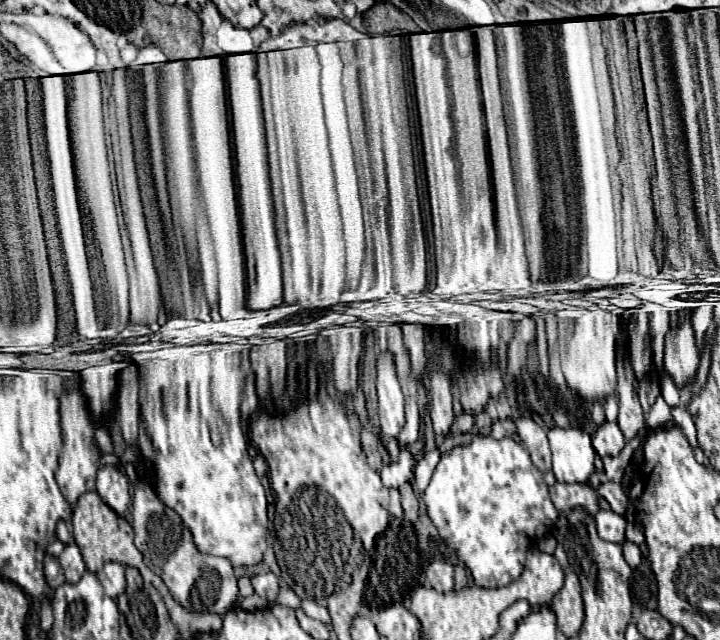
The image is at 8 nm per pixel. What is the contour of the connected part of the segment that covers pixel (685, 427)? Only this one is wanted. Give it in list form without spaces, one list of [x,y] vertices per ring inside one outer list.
[[[672,408],[672,418],[674,418],[674,424],[682,428],[682,432],[686,434],[686,438],[690,442],[696,442],[696,428],[694,428],[694,422],[692,422],[692,416],[688,414],[688,410]]]

